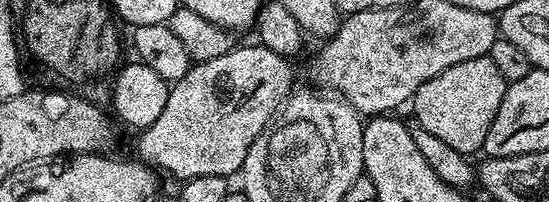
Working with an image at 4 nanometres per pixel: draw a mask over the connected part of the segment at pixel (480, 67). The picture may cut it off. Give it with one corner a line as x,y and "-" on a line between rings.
489,56
467,59
467,63
455,63
455,67
447,67
447,71
435,75
435,79
427,79
413,96
411,110
417,116
416,124
431,131
435,139
443,139
443,143
455,151
473,155
484,146
487,131
491,131
491,123
495,123
506,84

